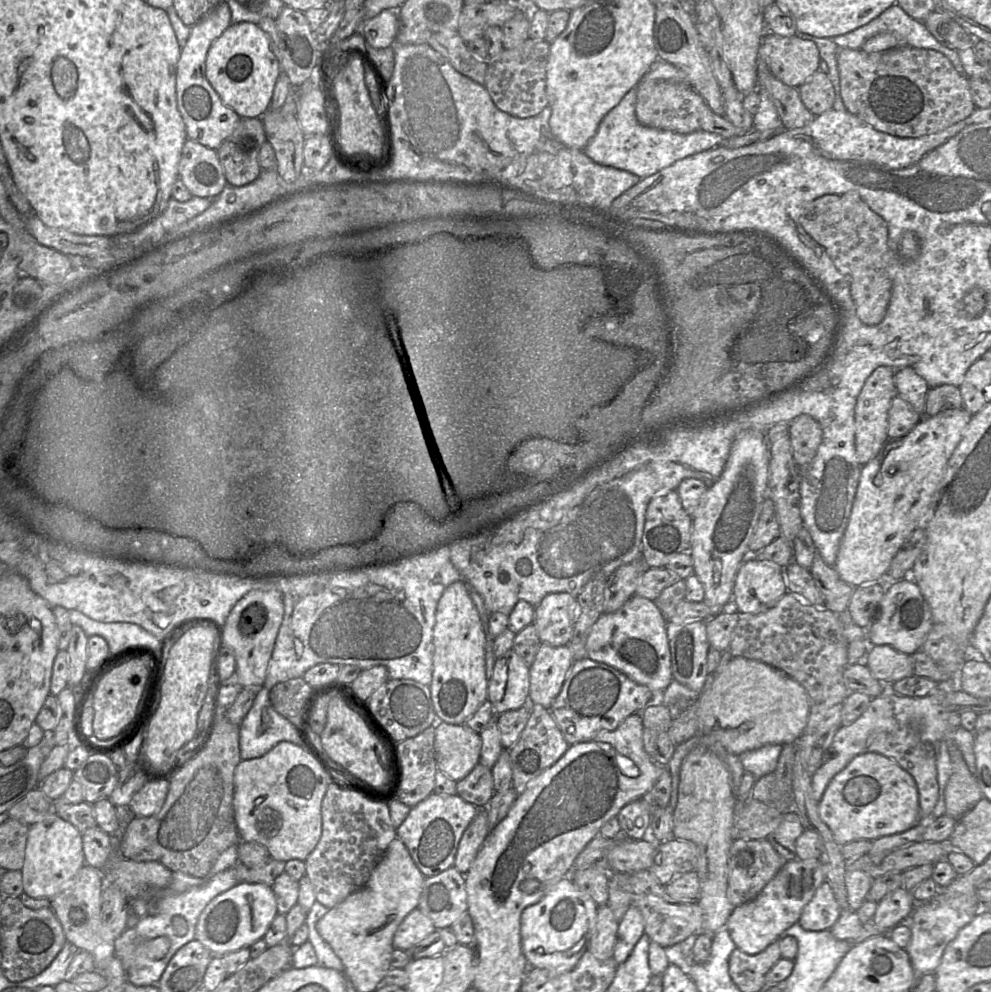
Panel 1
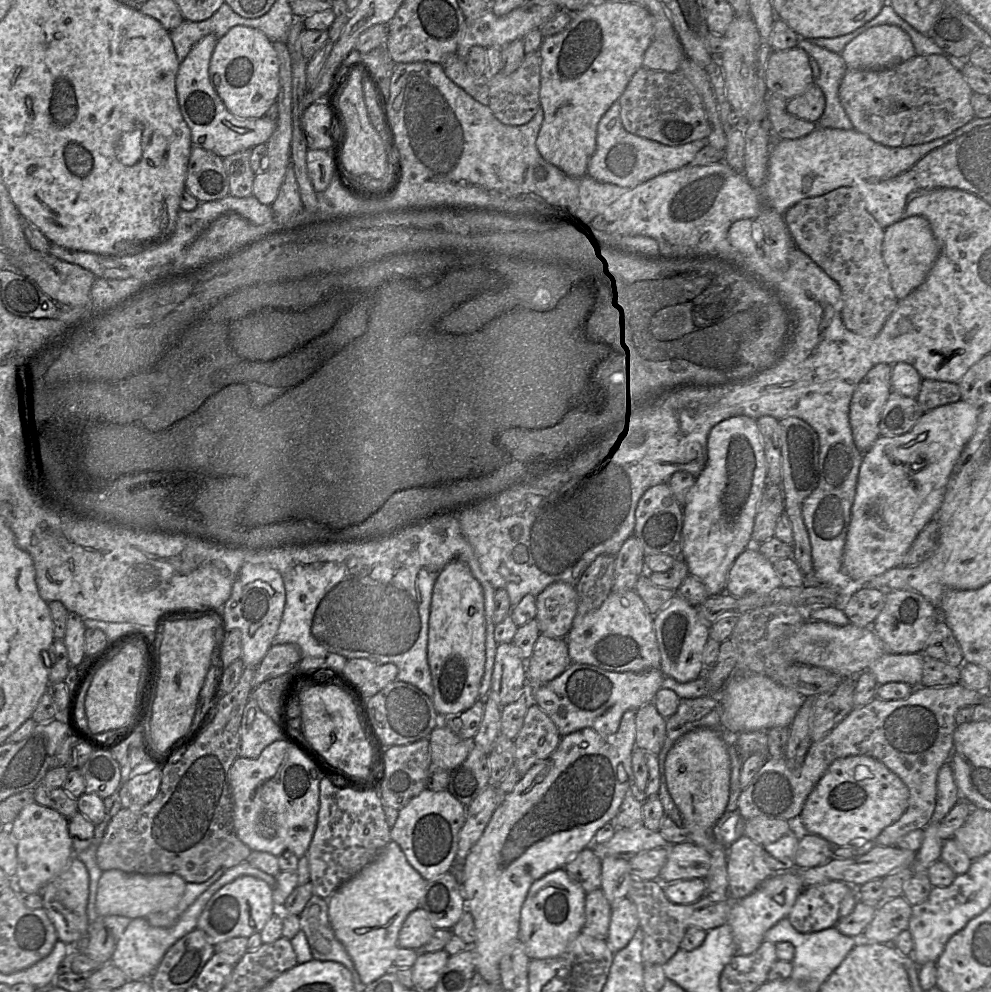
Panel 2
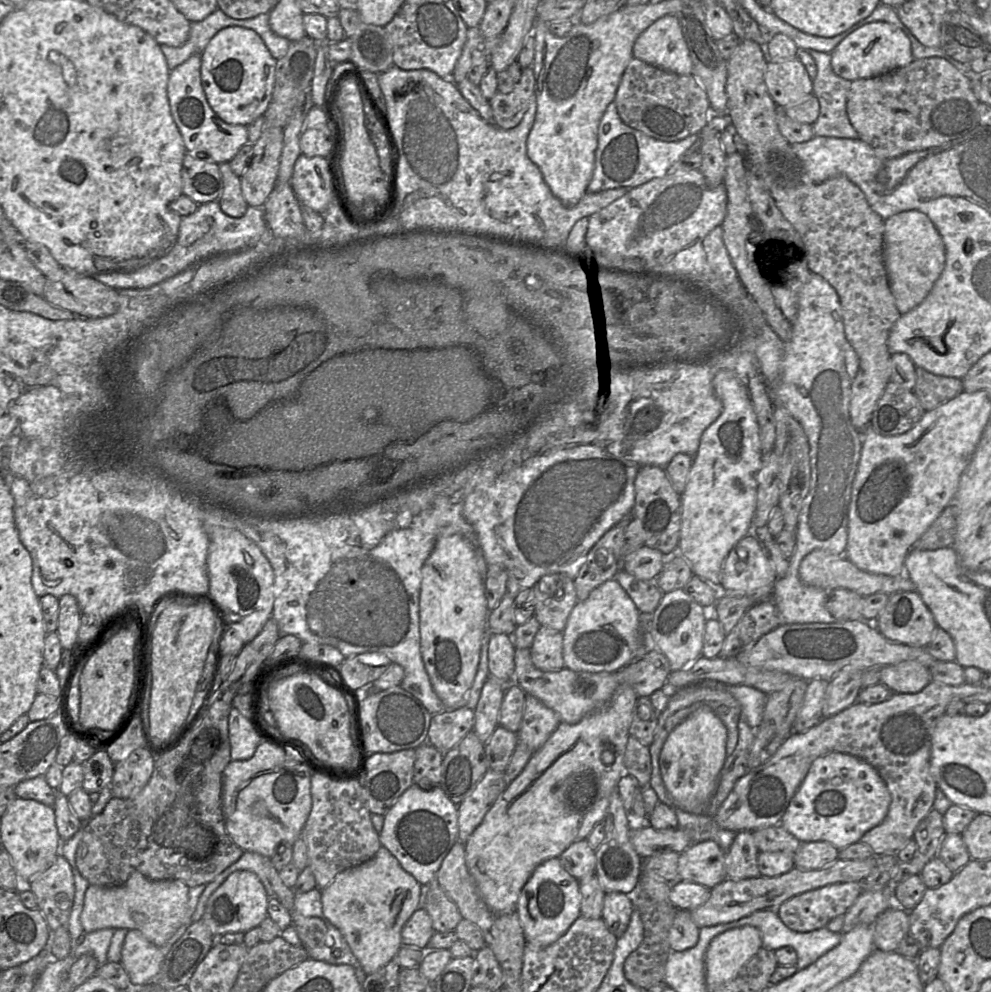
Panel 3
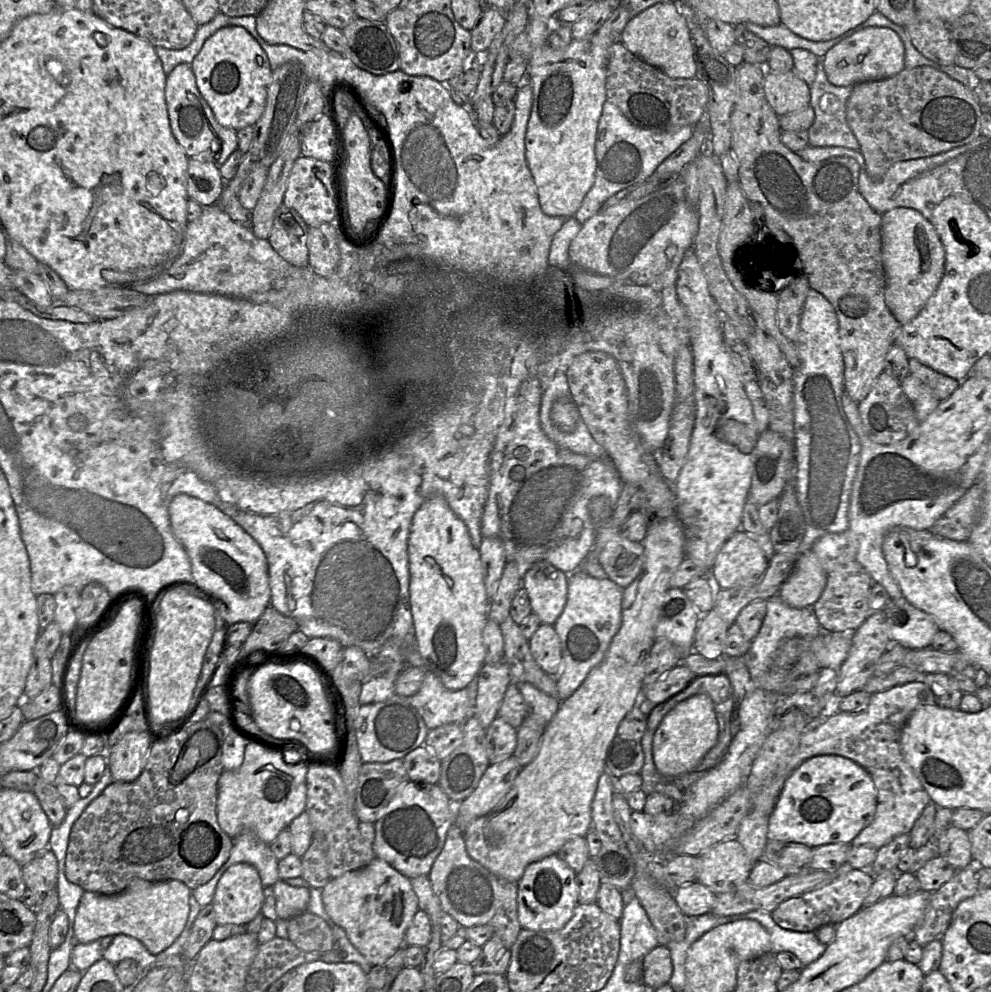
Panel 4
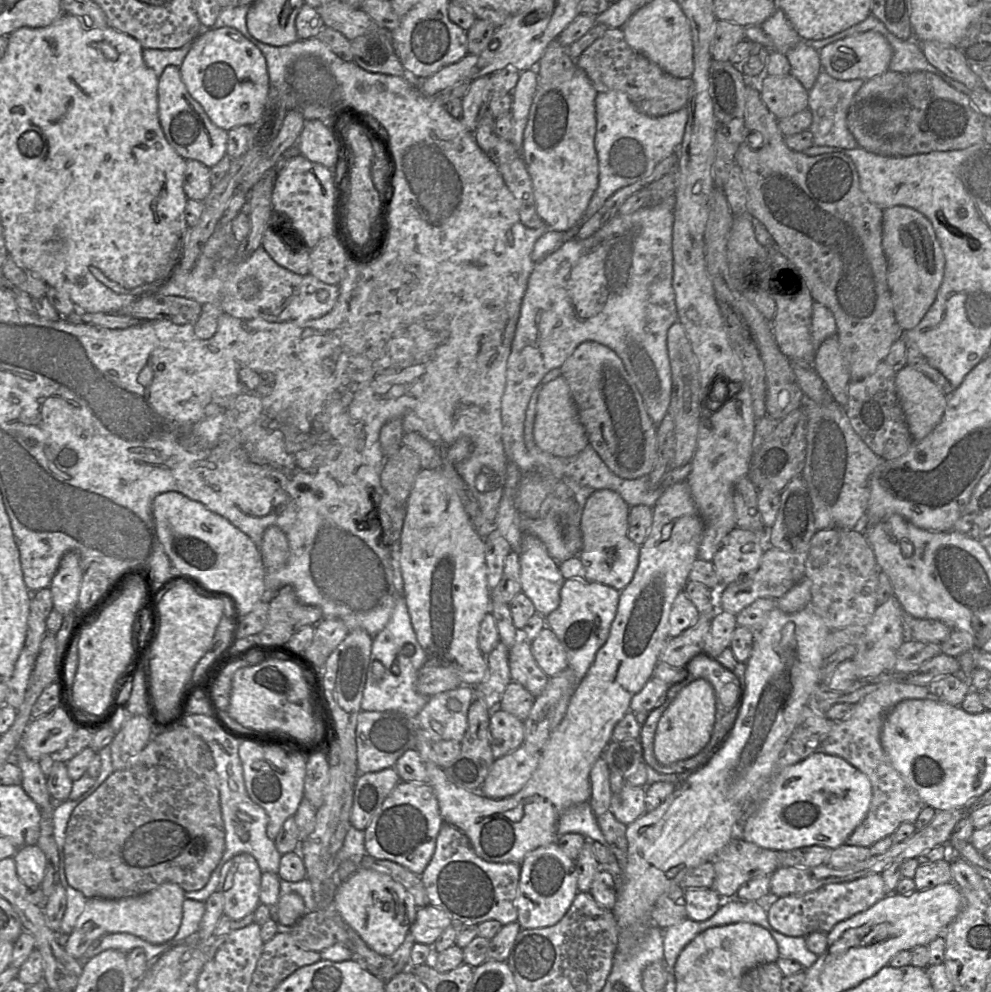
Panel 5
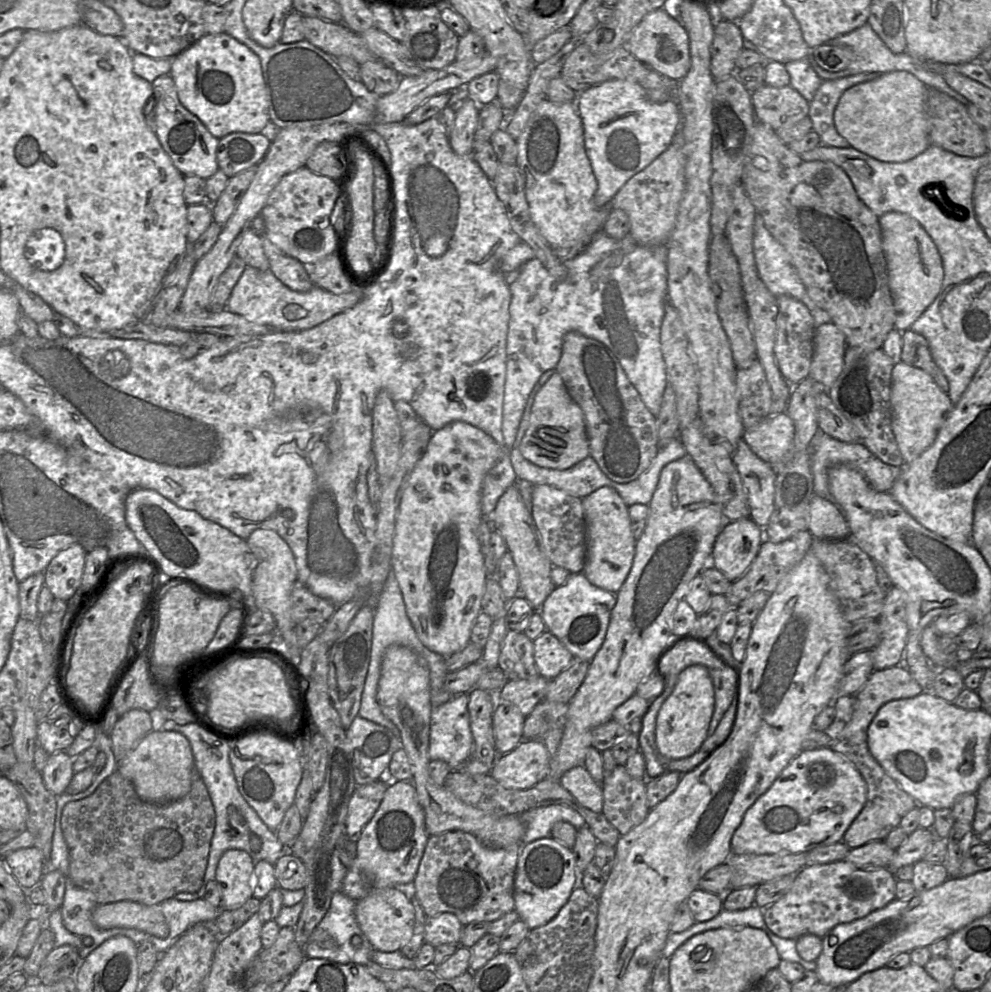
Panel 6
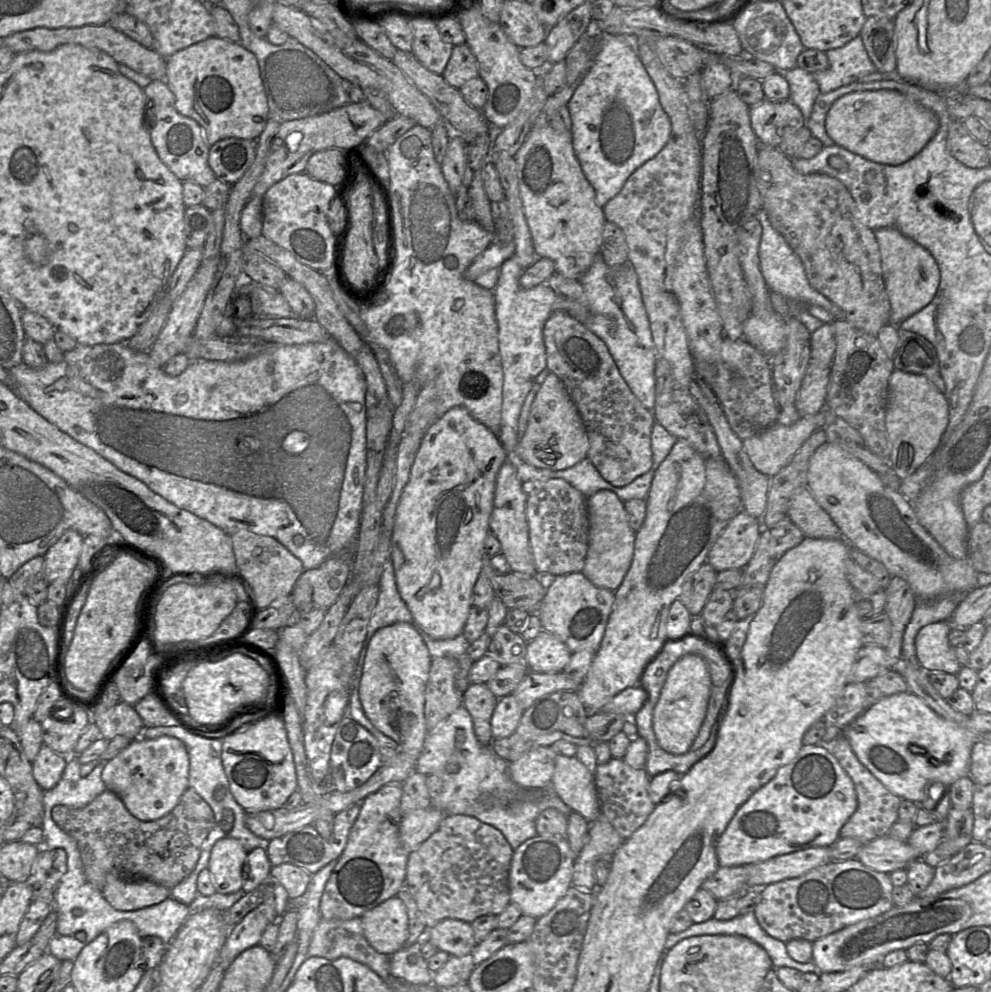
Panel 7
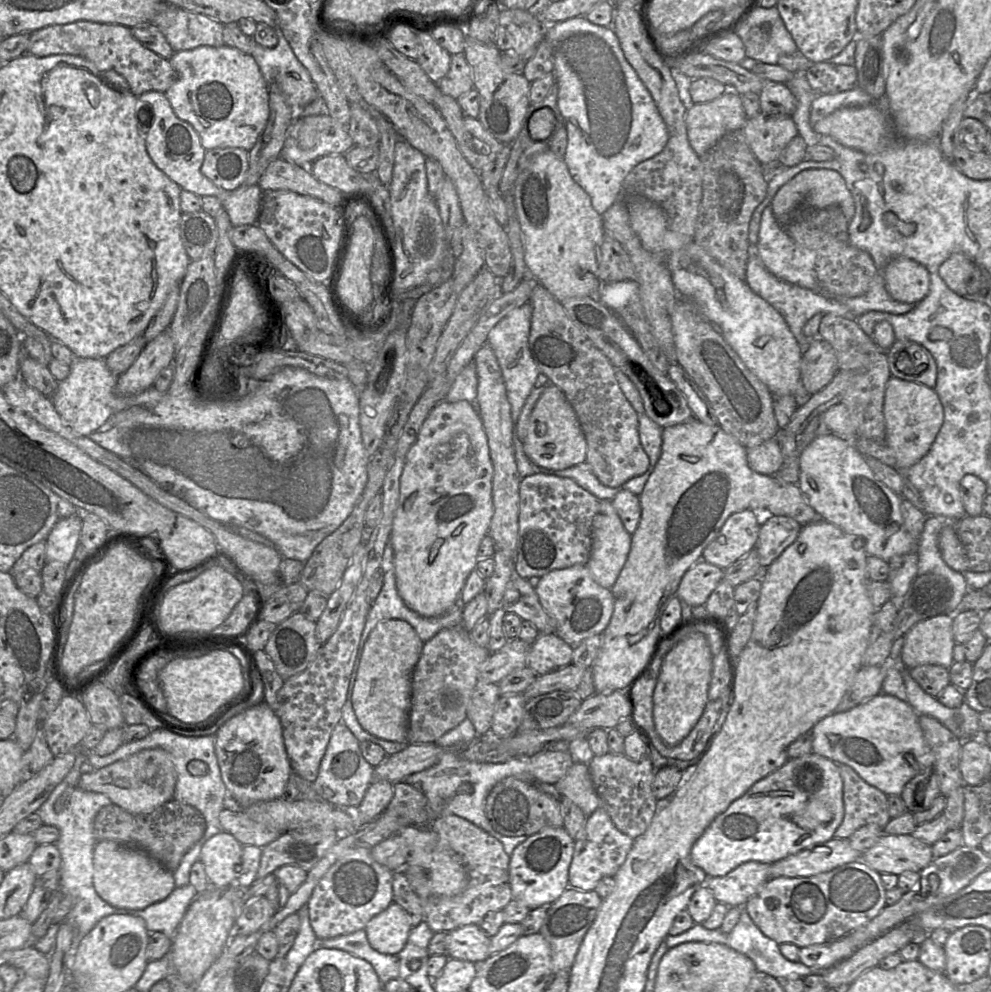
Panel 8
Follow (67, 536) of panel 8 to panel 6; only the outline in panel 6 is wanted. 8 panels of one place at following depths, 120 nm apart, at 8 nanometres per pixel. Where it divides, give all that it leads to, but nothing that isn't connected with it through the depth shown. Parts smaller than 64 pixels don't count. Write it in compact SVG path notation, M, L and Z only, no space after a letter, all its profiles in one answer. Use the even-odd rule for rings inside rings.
M80 544L61 550L48 564L44 584L54 598L68 601L81 585L86 551Z

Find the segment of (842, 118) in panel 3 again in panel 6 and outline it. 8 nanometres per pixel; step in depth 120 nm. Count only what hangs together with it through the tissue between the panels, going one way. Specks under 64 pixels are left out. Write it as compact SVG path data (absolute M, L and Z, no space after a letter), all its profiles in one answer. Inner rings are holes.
M861 73L844 78L822 81L810 102L808 117L812 122L812 131L820 138L820 145L837 148L849 147L849 143L836 130L833 114L842 94L849 88L878 78L881 73Z

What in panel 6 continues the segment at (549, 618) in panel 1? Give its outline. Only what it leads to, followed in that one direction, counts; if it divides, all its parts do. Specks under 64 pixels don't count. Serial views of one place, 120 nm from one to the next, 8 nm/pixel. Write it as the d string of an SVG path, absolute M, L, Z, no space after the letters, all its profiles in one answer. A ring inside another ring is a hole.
M515 484L509 486L499 498L491 516L490 525L503 537L507 550L513 557L519 578L520 595L539 611L549 594L556 587L551 580L552 563L543 551L539 532L532 515Z

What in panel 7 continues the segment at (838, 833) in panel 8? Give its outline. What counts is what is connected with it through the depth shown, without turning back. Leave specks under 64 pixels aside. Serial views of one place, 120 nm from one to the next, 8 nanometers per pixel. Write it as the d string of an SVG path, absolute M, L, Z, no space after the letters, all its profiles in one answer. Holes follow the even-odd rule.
M839 735L827 744L821 744L839 762L854 783L857 794L857 809L840 830L840 838L854 838L866 845L887 836L892 825L898 821L901 798L891 793L857 758L845 735Z

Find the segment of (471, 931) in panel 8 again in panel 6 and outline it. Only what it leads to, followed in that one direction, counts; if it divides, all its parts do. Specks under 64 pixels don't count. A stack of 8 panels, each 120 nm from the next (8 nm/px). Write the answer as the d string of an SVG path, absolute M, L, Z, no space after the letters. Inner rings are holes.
M440 913L426 919L424 942L437 947L442 944L460 945L463 925L452 913Z

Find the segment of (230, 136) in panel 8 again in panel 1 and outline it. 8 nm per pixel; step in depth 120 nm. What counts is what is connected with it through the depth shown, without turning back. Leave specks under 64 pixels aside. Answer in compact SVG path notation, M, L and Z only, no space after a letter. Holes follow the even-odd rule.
M254 23L231 24L209 48L206 77L223 103L240 117L261 118L269 109L281 66L269 38Z

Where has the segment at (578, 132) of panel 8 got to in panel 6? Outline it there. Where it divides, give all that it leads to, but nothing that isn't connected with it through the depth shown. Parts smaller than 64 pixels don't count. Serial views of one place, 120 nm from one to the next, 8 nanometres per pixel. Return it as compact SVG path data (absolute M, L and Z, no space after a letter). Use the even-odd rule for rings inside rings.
M627 80L605 81L578 93L576 104L583 123L586 153L598 183L595 203L599 208L607 208L617 192L634 175L648 167L672 144L681 128L681 109L676 100L651 102L640 85Z

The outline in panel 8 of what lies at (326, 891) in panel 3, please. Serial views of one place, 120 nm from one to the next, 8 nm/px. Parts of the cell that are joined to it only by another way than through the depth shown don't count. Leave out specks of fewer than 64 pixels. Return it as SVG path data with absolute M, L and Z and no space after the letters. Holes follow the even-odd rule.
M393 902L371 918L364 928L370 946L386 955L397 955L402 950L411 929L407 913Z

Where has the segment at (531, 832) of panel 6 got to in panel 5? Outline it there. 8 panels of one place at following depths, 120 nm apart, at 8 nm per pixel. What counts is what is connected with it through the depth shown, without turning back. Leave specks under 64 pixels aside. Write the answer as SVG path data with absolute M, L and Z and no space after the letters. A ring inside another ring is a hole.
M589 802L574 804L561 813L557 822L557 836L568 832L579 833L587 840L608 846Z

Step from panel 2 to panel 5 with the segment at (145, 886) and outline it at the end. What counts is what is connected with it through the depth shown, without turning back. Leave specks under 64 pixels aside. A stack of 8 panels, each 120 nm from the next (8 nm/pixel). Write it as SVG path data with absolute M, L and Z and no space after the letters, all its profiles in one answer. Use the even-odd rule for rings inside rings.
M168 882L139 896L121 899L89 898L64 949L75 959L80 959L95 940L112 933L133 934L152 944L166 943L174 938L181 925L185 893L179 885Z

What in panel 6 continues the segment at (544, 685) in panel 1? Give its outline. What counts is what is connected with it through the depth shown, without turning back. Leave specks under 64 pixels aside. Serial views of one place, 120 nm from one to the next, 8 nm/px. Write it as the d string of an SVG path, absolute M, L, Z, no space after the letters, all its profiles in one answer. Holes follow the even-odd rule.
M548 630L533 640L533 652L539 675L548 680L556 678L574 658L559 639Z

